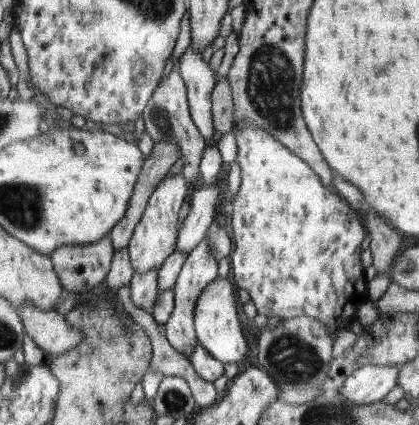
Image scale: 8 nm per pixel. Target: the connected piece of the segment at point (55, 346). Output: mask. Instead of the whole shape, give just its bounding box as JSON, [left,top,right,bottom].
[18,300,82,356]

